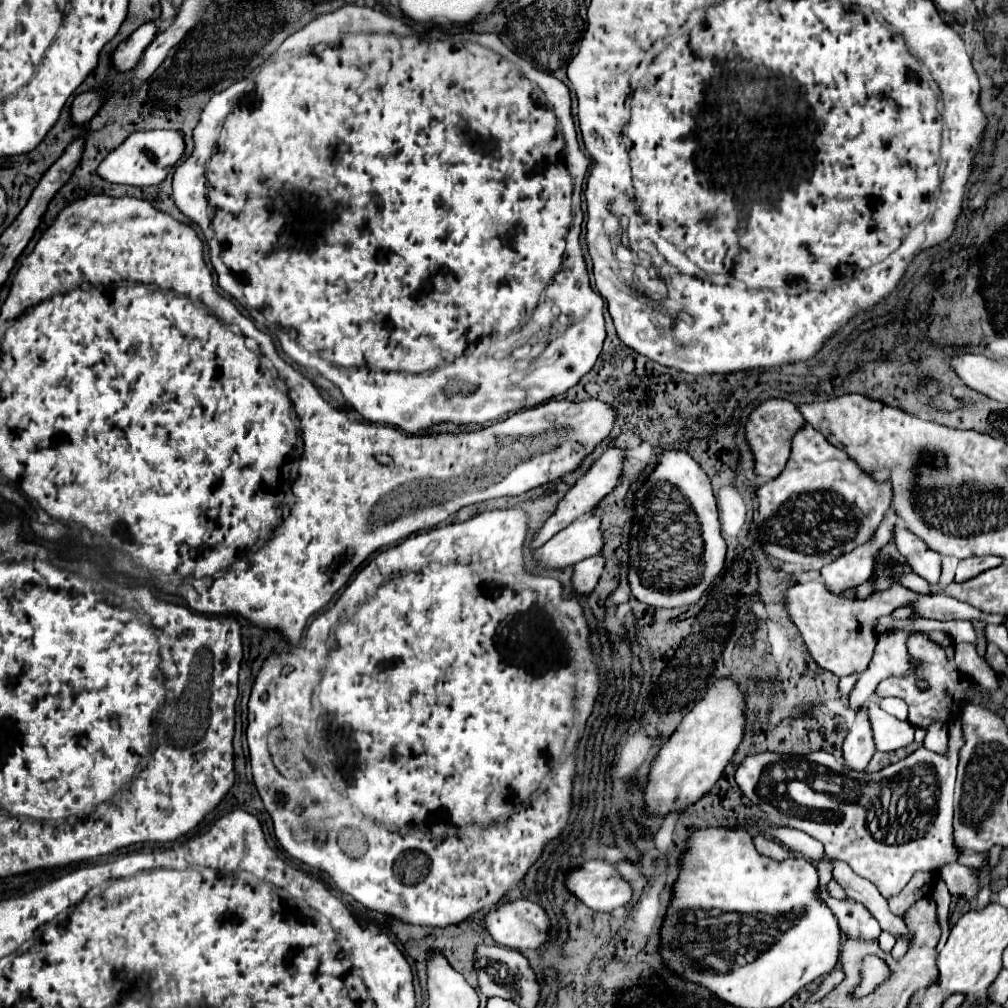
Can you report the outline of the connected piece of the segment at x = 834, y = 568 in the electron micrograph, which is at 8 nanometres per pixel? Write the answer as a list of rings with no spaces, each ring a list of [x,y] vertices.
[[[894,512],[886,514],[880,528],[872,536],[872,542],[856,546],[852,552],[846,552],[840,558],[836,558],[832,564],[824,566],[820,570],[824,584],[832,592],[842,594],[848,588],[856,588],[862,582],[866,582],[874,572],[874,554],[878,554],[888,544],[896,522],[898,522],[898,516]]]

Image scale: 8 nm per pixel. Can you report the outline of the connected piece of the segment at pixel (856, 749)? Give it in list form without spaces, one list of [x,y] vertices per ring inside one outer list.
[[[862,706],[856,712],[856,720],[850,726],[850,732],[844,740],[844,764],[854,770],[864,770],[874,752],[876,748],[874,748],[870,718],[866,706]]]

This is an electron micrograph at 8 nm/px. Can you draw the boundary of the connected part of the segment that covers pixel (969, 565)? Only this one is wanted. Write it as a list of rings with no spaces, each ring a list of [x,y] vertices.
[[[974,556],[974,558],[966,558],[966,560],[960,560],[958,564],[958,570],[956,570],[956,578],[954,582],[966,582],[974,576],[978,576],[980,572],[986,572],[990,568],[996,568],[1000,566],[1004,560],[998,558],[998,556]]]

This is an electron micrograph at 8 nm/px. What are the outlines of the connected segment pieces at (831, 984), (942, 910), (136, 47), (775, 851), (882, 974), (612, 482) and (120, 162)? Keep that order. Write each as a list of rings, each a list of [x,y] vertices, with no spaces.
[[[842,968],[832,970],[832,972],[830,972],[830,974],[824,978],[824,982],[820,984],[820,988],[818,988],[818,990],[814,990],[814,994],[812,994],[810,1002],[816,1002],[816,1000],[824,998],[824,994],[828,994],[832,988],[836,988],[836,986],[838,986],[842,980],[844,980],[844,972],[842,972]]]
[[[942,878],[936,880],[936,884],[934,884],[934,888],[932,888],[932,898],[934,898],[936,904],[938,904],[938,926],[940,926],[940,930],[942,930],[940,942],[938,942],[938,946],[936,946],[936,950],[940,952],[940,950],[944,948],[944,944],[946,944],[946,940],[948,940],[948,934],[950,934],[950,926],[948,926],[948,916],[950,916],[950,912],[948,912],[950,892],[948,892],[948,888],[946,888],[946,884],[944,884]]]
[[[146,22],[128,40],[124,40],[112,54],[112,64],[116,66],[116,70],[126,72],[134,68],[140,62],[140,56],[146,50],[146,46],[150,46],[150,42],[156,38],[156,34],[158,26],[154,22]]]
[[[756,834],[754,836],[754,844],[756,844],[756,850],[760,850],[760,854],[764,856],[770,856],[774,860],[786,860],[786,858],[792,858],[795,854],[792,850],[788,850],[784,844],[780,842],[774,842],[770,838],[766,838],[764,834]]]
[[[868,956],[862,960],[862,982],[856,988],[856,996],[866,996],[870,994],[878,984],[882,984],[886,978],[890,976],[888,966],[876,958],[876,956]]]
[[[608,448],[608,450],[594,462],[594,466],[592,466],[592,468],[570,488],[570,492],[560,500],[558,510],[554,512],[554,516],[548,518],[548,522],[544,524],[544,528],[538,532],[538,536],[536,536],[534,542],[532,542],[532,548],[544,546],[544,542],[548,542],[554,534],[558,534],[558,532],[560,532],[562,528],[566,528],[568,524],[572,524],[572,520],[590,514],[590,512],[602,502],[602,498],[608,496],[608,494],[620,484],[624,460],[626,460],[626,450],[622,450],[622,448]]]
[[[148,130],[134,132],[122,142],[114,152],[106,156],[106,160],[98,166],[98,174],[114,184],[130,184],[130,186],[156,186],[160,184],[174,164],[184,154],[184,138],[174,130]]]

